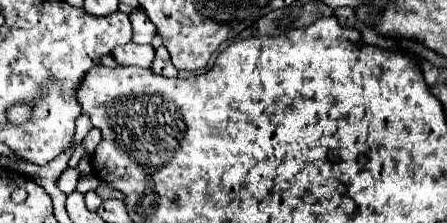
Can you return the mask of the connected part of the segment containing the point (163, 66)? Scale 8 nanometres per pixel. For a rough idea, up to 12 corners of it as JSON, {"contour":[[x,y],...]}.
{"contour":[[166,48],[156,50],[150,68],[160,76],[176,76]]}

